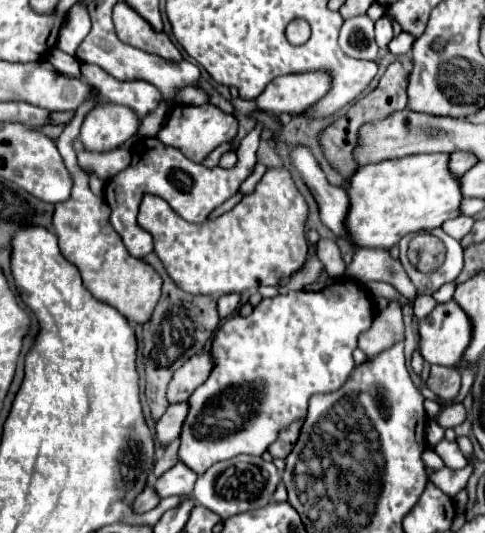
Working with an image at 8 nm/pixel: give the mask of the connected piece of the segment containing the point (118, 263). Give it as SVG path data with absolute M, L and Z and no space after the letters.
M96 99L85 101L74 113L72 121L64 127L62 135L56 141L56 147L66 163L68 173L72 175L72 195L68 201L58 203L52 219L54 233L58 237L60 251L64 257L74 263L82 275L84 287L100 301L112 305L118 313L122 313L126 319L134 323L146 323L160 299L160 287L162 279L160 275L142 259L136 259L128 255L120 235L110 225L110 207L102 197L96 197L88 187L88 175L82 171L76 163L76 153L72 149L72 139L78 137L78 129L82 125L82 119L88 109L93 109L97 104Z

